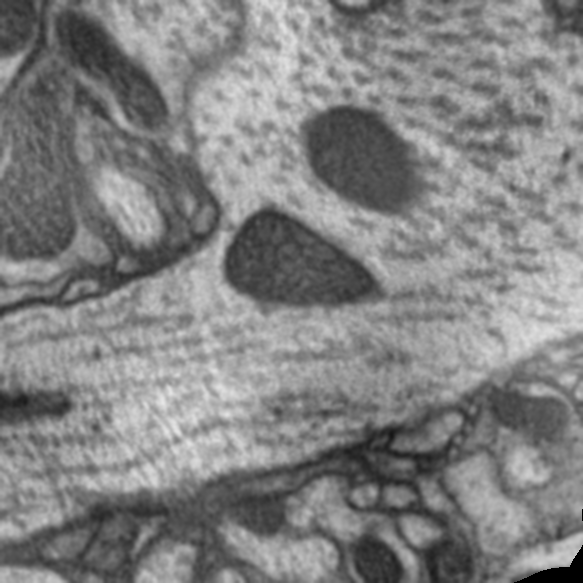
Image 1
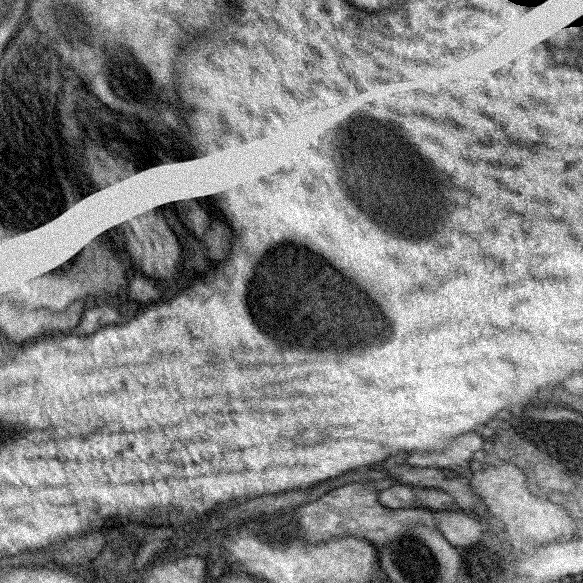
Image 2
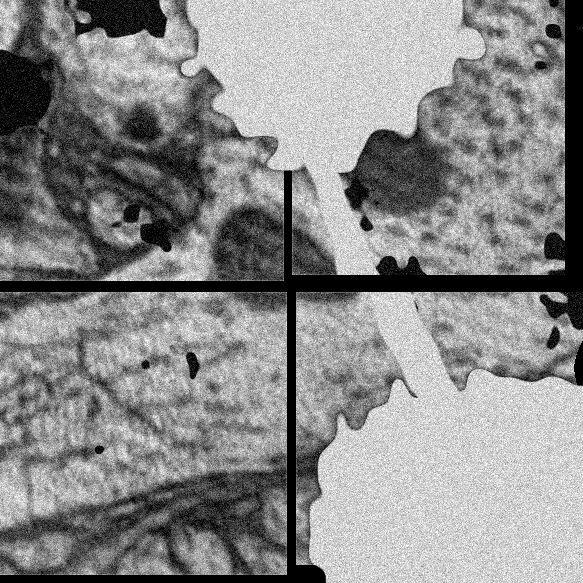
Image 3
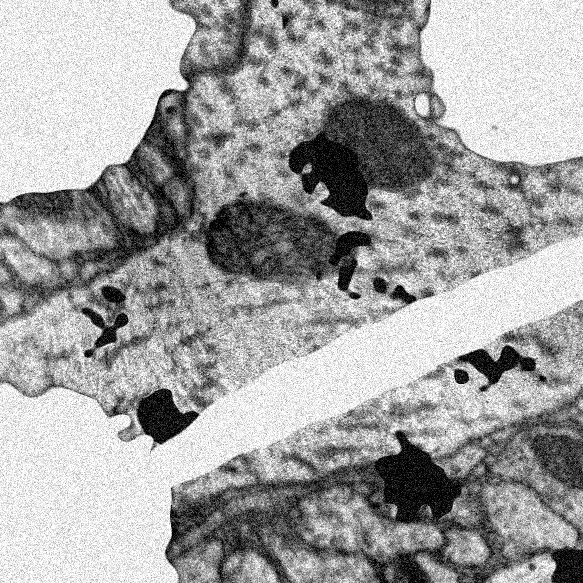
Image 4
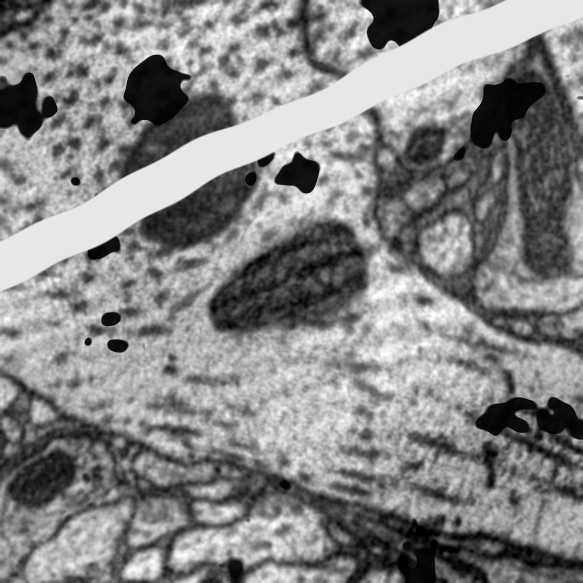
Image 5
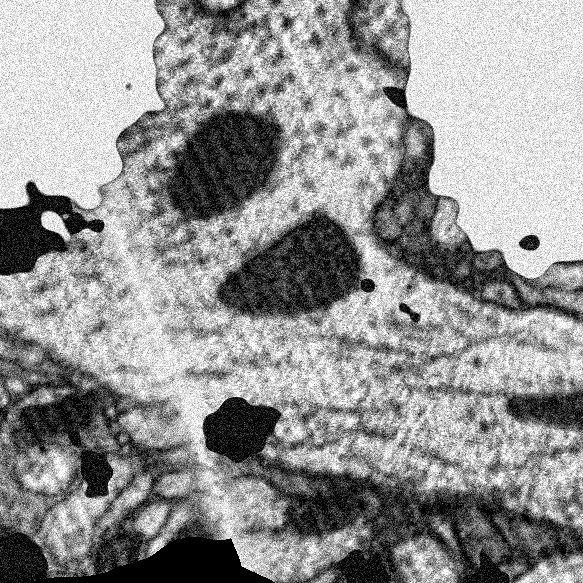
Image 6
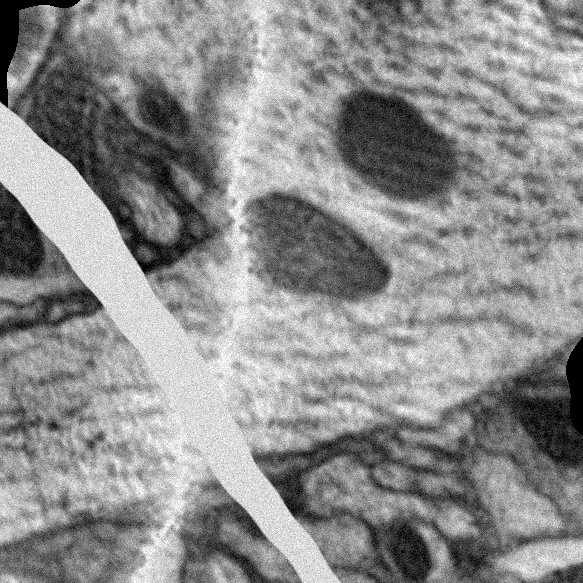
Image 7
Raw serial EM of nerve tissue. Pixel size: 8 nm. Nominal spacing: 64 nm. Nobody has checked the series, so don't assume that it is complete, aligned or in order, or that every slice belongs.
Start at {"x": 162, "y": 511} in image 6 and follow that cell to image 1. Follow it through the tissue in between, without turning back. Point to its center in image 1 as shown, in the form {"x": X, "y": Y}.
{"x": 417, "y": 530}

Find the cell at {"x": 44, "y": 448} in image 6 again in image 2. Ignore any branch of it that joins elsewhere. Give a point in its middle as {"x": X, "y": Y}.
{"x": 552, "y": 479}

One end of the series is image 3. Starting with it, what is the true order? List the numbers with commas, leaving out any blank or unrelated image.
3, 5, 4, 7, 2, 1, 6

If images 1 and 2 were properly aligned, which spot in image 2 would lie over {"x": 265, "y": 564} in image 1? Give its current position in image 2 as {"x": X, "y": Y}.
{"x": 280, "y": 574}

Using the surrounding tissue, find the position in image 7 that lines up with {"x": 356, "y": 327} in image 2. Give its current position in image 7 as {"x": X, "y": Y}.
{"x": 349, "y": 269}

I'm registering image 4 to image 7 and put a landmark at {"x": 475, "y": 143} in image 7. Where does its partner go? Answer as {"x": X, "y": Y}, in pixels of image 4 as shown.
{"x": 446, "y": 135}

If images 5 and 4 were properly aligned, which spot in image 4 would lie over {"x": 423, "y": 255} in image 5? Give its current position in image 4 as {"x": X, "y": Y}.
{"x": 157, "y": 222}

